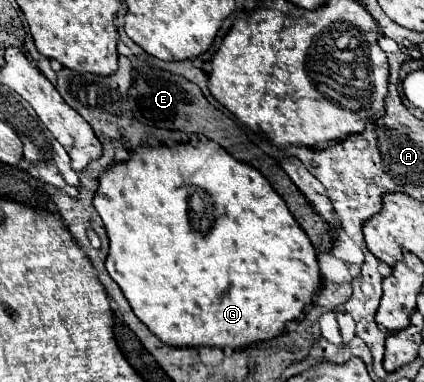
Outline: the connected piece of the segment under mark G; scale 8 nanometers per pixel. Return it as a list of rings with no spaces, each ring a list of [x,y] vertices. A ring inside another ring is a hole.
[[[200,141],[198,145],[182,143],[178,149],[138,147],[132,153],[130,161],[116,163],[102,173],[100,187],[94,197],[94,207],[100,213],[108,239],[110,239],[110,253],[106,259],[106,269],[108,269],[110,277],[122,289],[134,315],[138,315],[138,319],[146,327],[150,327],[150,331],[164,345],[168,343],[170,347],[218,347],[218,349],[230,347],[230,349],[238,351],[238,349],[244,349],[258,341],[270,341],[270,339],[282,335],[288,321],[294,321],[302,315],[304,307],[312,303],[314,293],[322,285],[318,259],[316,259],[316,251],[310,243],[310,237],[294,221],[284,199],[272,189],[272,185],[264,179],[264,175],[260,171],[236,161],[230,153],[226,153],[214,141]]]

